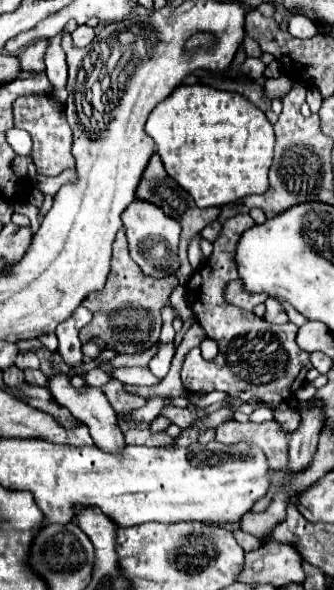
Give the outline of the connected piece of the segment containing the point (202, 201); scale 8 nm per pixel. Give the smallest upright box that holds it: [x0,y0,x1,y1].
[146,86,274,208]

